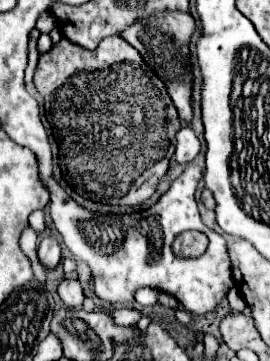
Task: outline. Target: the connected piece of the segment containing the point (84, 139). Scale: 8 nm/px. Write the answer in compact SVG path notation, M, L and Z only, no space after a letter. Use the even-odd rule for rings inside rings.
M108 36L96 52L88 52L62 38L60 44L38 58L34 86L44 98L46 118L58 142L62 176L76 194L110 206L136 206L156 192L160 178L168 170L182 124L164 82L144 64L136 48L124 42L122 36Z

